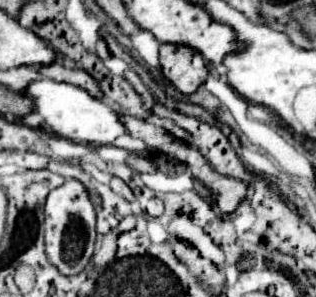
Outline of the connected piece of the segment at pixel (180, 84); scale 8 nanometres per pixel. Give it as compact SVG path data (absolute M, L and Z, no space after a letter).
M160 45L162 75L180 91L194 93L208 77L208 69L198 51L184 45Z

